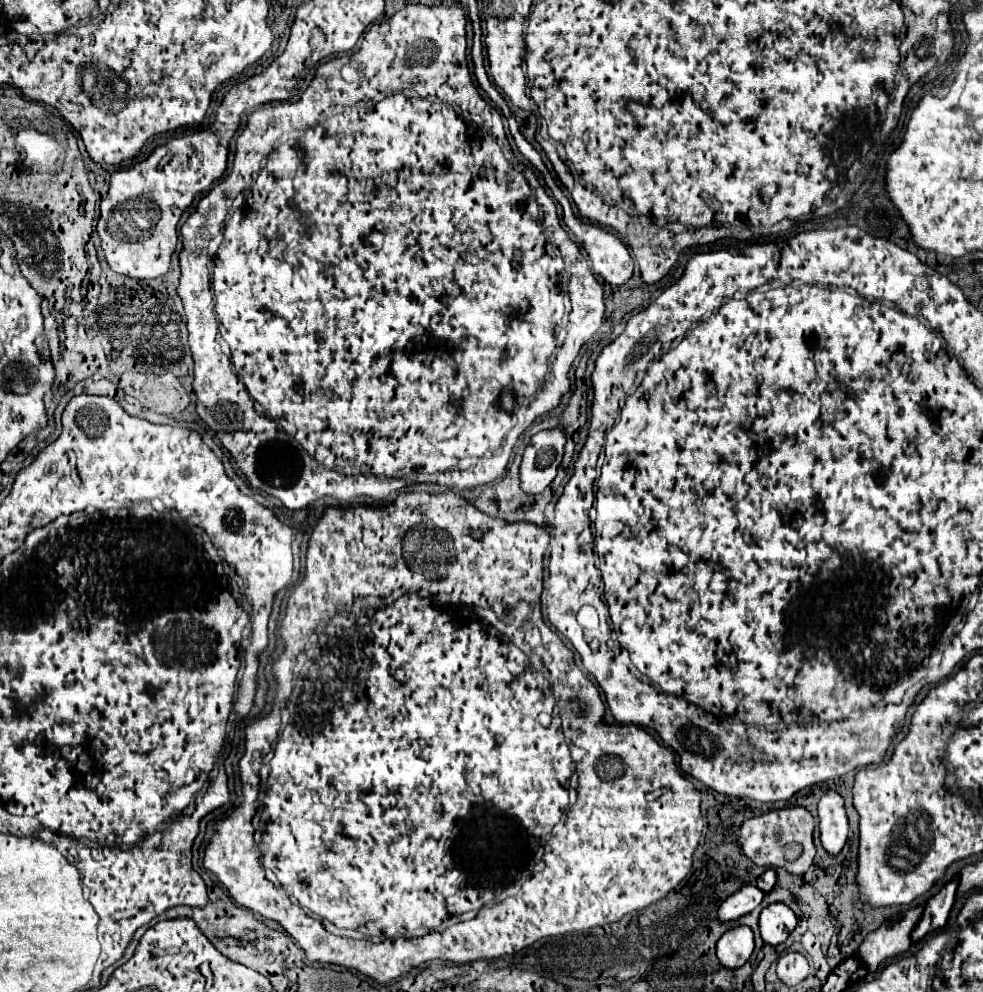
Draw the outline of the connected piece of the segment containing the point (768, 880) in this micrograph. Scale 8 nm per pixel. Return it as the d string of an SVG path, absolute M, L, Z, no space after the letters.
M766 870L760 878L758 878L758 882L756 882L756 886L764 892L764 894L768 894L768 892L772 892L772 888L776 886L776 872L774 870Z

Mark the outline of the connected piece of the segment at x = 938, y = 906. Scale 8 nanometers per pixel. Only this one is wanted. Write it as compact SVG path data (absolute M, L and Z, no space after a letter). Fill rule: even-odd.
M954 878L952 882L948 882L936 896L932 896L918 920L918 924L914 926L912 930L912 942L920 942L924 936L928 934L934 934L936 930L944 928L946 922L948 922L948 914L952 910L952 904L954 904L954 894L956 894L956 886L958 886L958 880Z

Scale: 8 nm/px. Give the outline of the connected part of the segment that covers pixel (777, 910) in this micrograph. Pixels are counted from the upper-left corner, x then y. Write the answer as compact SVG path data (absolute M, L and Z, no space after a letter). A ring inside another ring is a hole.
M770 904L760 914L760 936L768 946L782 944L796 928L796 916L786 904Z

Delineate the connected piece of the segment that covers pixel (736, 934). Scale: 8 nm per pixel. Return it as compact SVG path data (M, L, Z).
M748 926L728 930L716 944L716 956L724 968L740 968L748 962L754 950L754 934Z

